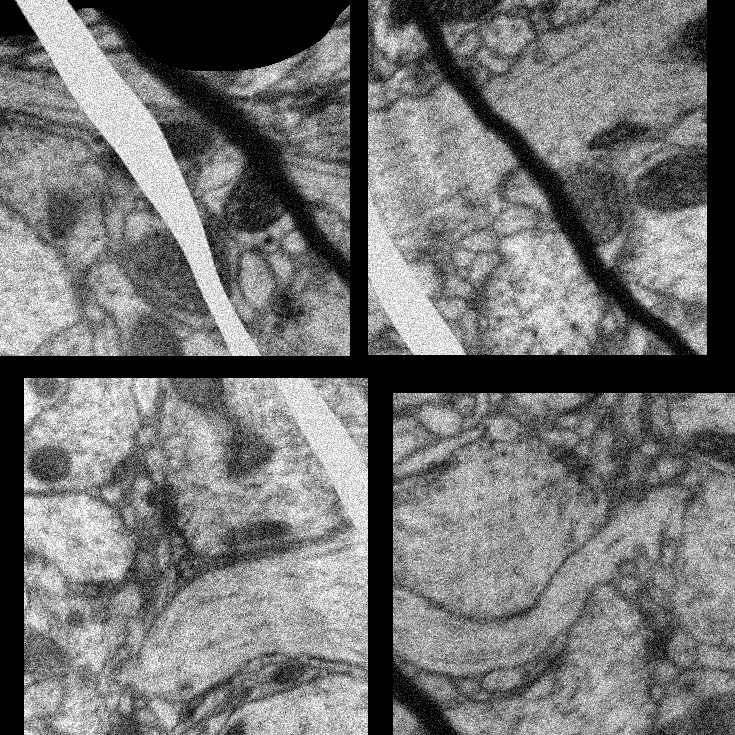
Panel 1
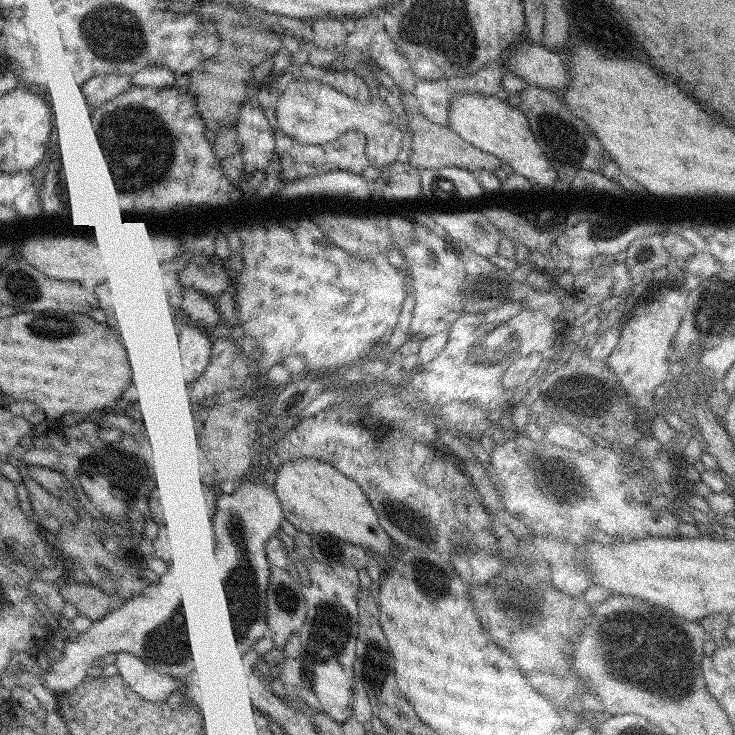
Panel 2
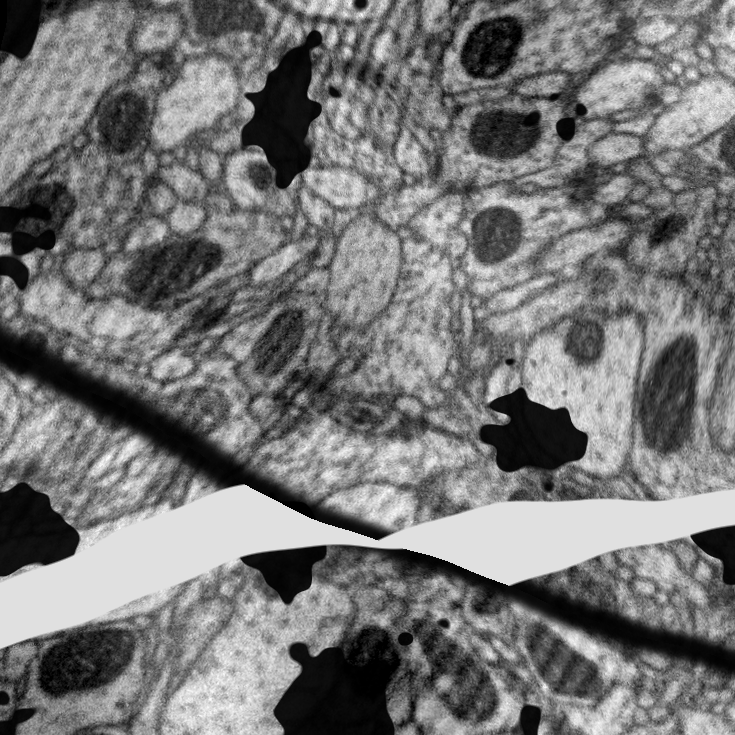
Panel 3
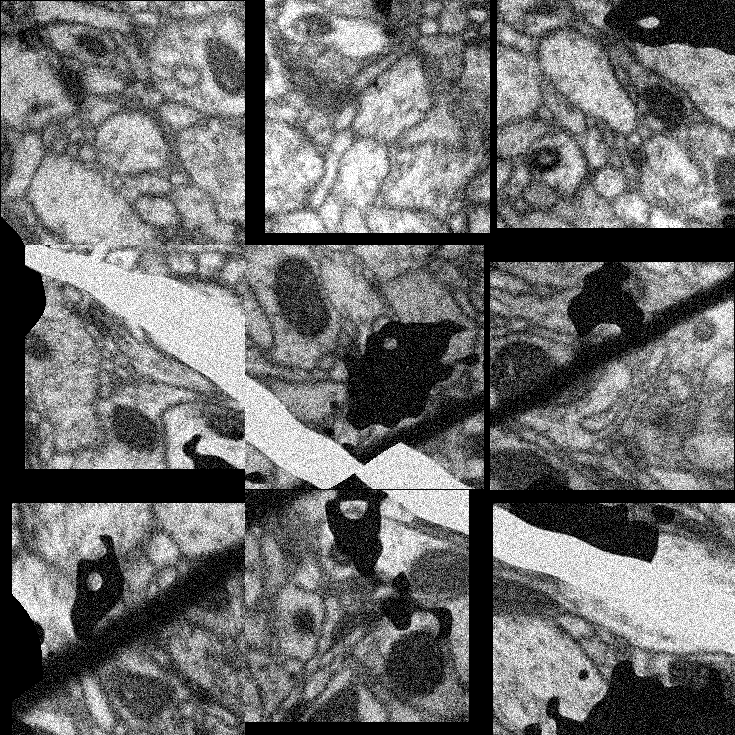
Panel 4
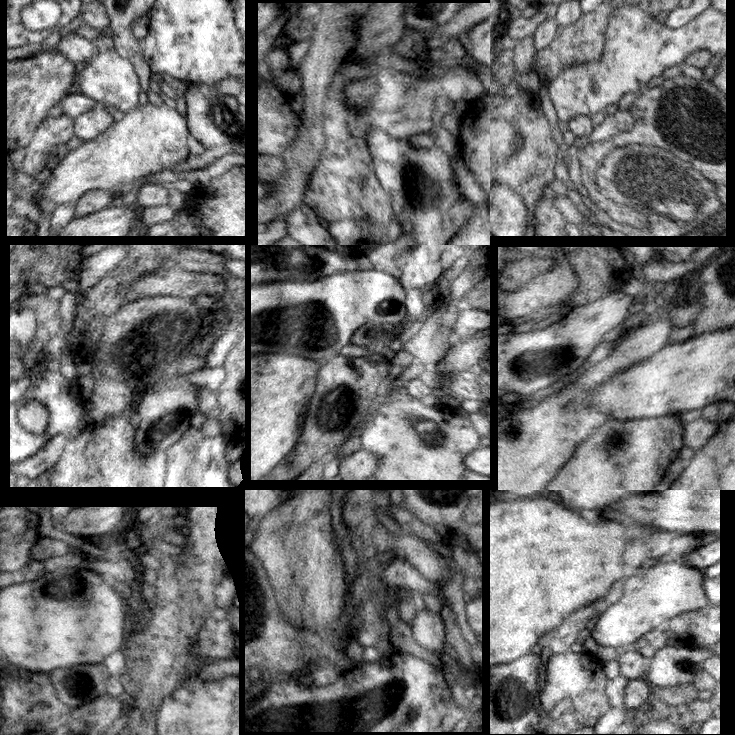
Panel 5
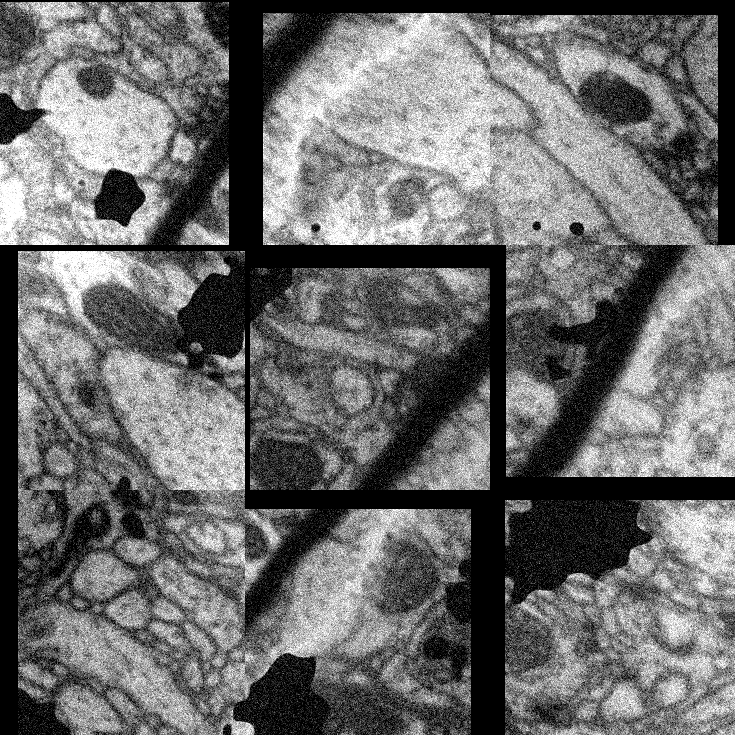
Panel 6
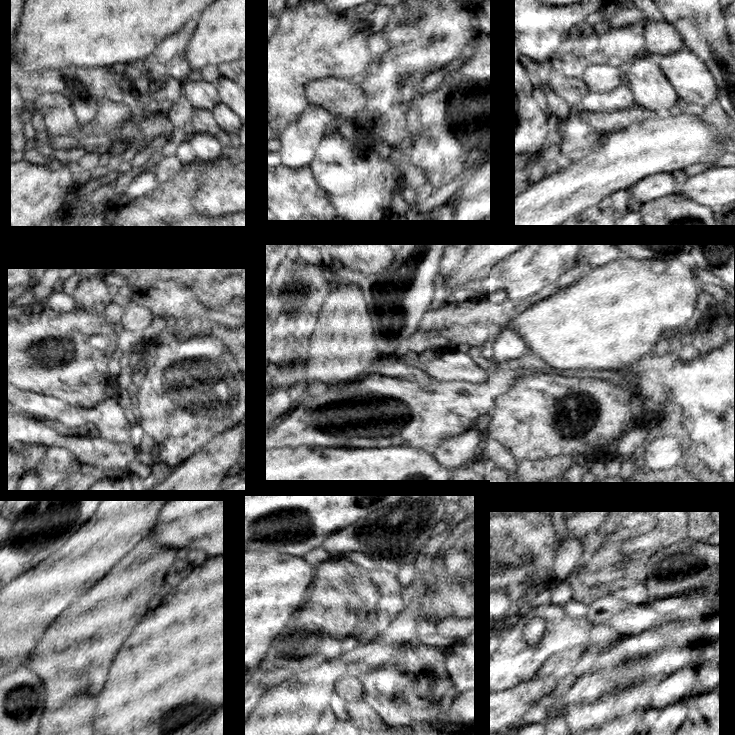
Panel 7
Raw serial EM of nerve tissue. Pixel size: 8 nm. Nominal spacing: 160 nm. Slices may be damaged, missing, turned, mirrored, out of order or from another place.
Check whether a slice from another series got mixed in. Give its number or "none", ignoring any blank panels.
1

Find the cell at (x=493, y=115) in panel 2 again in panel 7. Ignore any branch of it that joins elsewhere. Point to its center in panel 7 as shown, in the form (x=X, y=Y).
(x=234, y=25)

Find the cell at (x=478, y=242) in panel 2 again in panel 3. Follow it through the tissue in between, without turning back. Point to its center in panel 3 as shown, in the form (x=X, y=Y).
(x=283, y=260)

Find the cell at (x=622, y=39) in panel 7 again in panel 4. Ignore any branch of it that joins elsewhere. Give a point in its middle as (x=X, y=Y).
(x=271, y=164)

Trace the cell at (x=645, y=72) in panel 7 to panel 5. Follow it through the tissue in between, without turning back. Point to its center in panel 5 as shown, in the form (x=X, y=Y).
(x=89, y=126)

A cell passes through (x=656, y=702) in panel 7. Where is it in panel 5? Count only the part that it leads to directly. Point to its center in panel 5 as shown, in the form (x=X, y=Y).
(x=100, y=469)

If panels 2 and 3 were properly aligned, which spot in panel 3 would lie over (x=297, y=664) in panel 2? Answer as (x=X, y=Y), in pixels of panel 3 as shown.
(x=482, y=677)

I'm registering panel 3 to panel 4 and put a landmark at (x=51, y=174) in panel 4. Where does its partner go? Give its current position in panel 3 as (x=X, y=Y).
(x=717, y=104)

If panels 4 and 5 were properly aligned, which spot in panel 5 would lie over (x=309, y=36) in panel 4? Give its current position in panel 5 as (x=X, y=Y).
(x=436, y=13)

